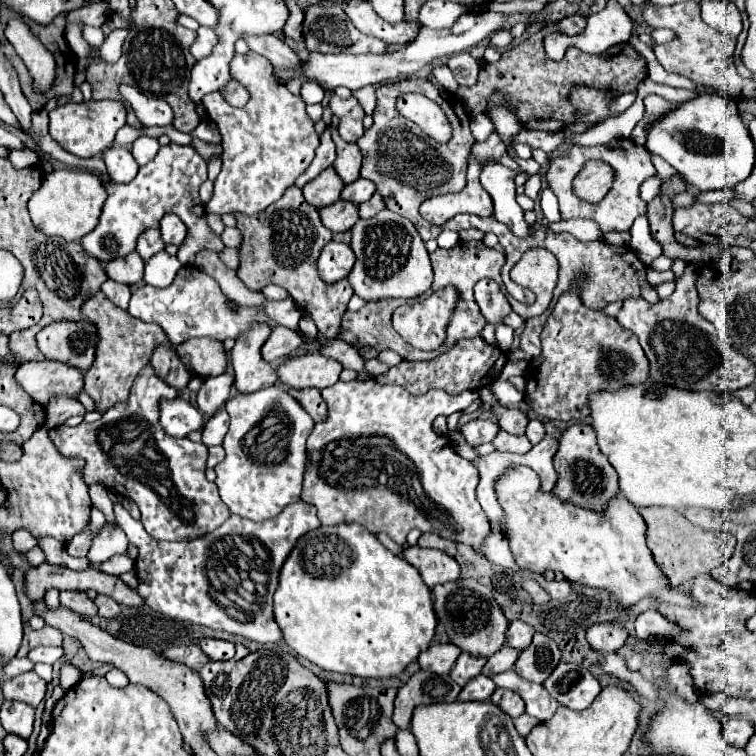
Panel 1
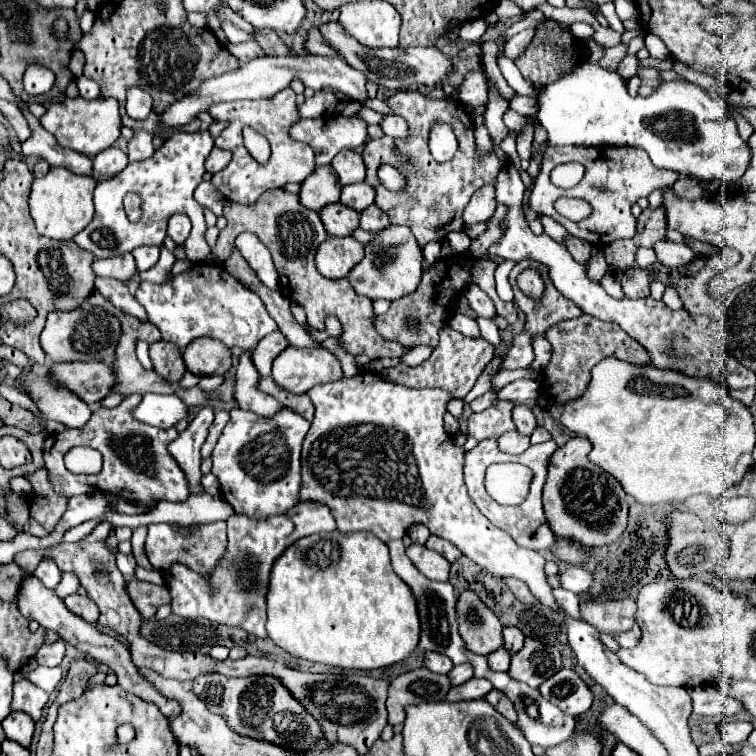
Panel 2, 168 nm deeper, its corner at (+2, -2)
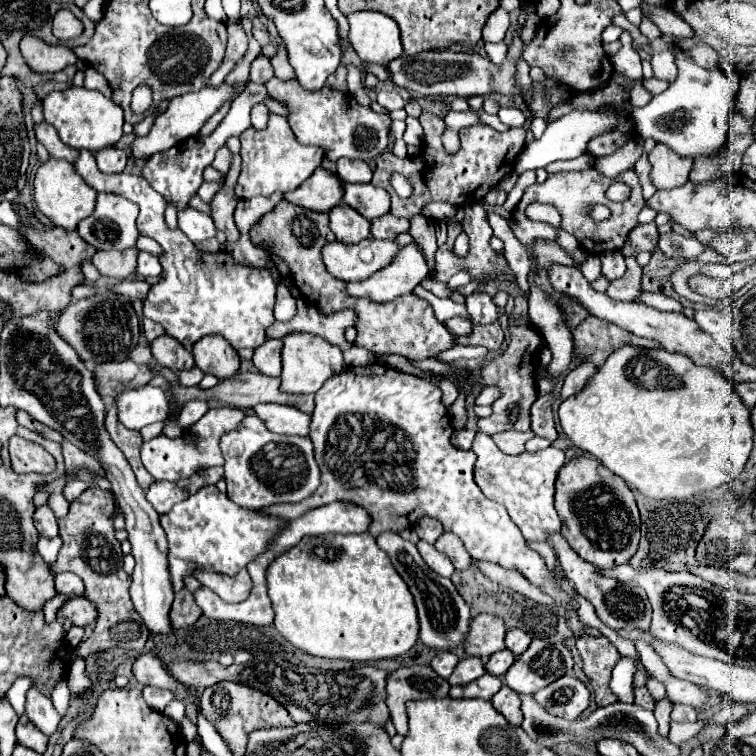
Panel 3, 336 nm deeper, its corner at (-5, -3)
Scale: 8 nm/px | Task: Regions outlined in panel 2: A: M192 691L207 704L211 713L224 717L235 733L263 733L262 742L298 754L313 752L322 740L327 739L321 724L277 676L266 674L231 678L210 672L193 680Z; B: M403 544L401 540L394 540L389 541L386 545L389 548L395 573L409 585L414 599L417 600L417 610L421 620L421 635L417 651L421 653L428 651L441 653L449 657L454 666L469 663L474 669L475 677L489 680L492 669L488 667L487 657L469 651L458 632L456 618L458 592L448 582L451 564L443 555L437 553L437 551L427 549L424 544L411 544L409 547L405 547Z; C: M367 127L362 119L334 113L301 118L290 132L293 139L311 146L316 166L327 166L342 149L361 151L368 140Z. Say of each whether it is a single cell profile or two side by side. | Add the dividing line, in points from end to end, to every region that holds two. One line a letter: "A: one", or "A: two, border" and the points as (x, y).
A: one
B: two, border (406, 547), (405, 554), (407, 558), (426, 578), (447, 581)
C: one

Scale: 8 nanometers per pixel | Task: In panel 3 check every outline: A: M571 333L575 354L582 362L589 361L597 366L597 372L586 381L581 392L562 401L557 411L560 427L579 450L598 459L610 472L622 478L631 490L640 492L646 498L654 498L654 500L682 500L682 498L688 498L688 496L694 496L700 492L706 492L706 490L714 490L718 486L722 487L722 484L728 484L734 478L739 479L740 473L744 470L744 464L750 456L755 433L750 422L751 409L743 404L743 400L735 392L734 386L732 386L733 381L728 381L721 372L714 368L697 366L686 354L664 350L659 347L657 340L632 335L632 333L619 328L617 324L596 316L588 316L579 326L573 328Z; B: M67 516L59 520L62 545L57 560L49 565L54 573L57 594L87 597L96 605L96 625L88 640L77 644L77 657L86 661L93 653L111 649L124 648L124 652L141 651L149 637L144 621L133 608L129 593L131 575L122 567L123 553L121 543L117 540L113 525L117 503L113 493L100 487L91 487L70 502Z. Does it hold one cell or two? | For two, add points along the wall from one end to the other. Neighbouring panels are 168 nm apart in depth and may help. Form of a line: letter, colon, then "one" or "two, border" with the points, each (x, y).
A: two, border (658, 347), (647, 348), (624, 343), (597, 367)
B: two, border (54, 574), (67, 570), (74, 573), (81, 580), (86, 596)

